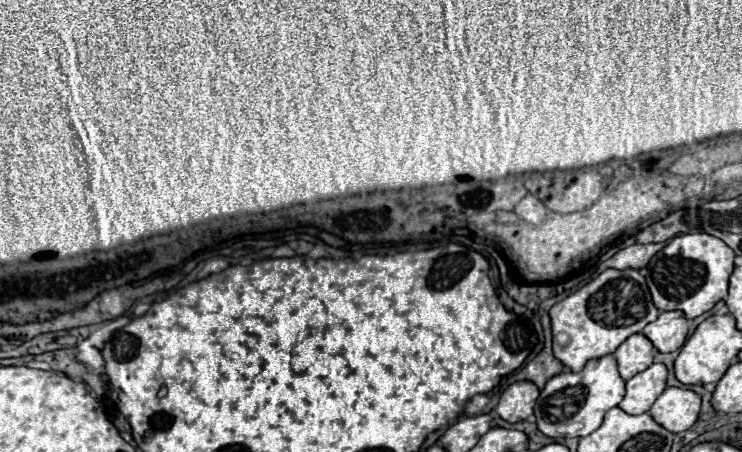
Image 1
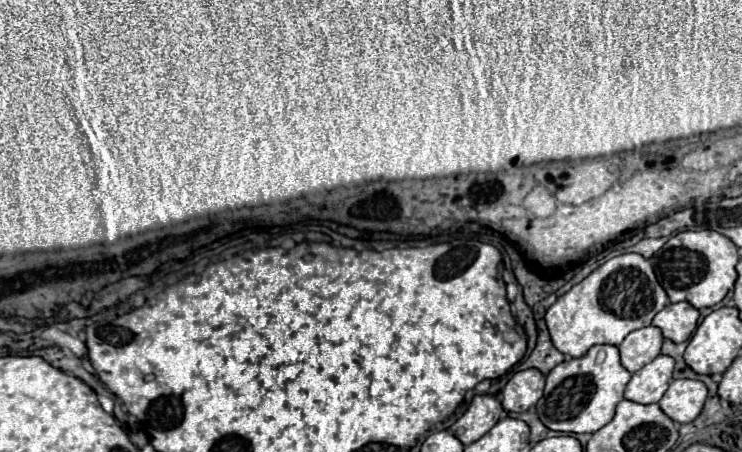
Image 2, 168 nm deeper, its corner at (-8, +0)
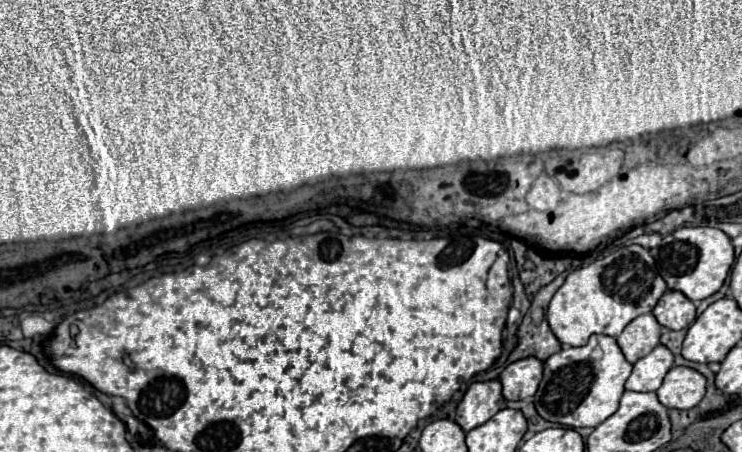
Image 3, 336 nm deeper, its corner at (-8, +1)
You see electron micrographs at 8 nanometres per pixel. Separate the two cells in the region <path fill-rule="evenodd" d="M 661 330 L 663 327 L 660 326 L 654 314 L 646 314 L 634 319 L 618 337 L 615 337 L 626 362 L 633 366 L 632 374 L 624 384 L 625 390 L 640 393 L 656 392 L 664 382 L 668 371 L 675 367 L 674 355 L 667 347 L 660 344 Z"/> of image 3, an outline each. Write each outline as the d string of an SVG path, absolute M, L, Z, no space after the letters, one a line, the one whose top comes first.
M654 314L640 315L626 326L625 330L616 338L618 346L627 363L635 365L646 357L650 351L660 344L663 327L654 317Z
M658 345L635 363L624 388L640 393L656 392L672 367L675 367L674 355L664 345Z

